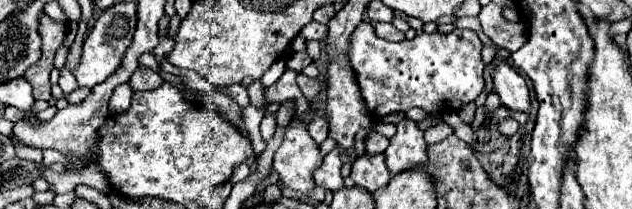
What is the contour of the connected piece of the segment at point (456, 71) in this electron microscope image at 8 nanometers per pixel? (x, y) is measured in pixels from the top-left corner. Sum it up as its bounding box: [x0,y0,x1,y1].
[350,21,484,117]

